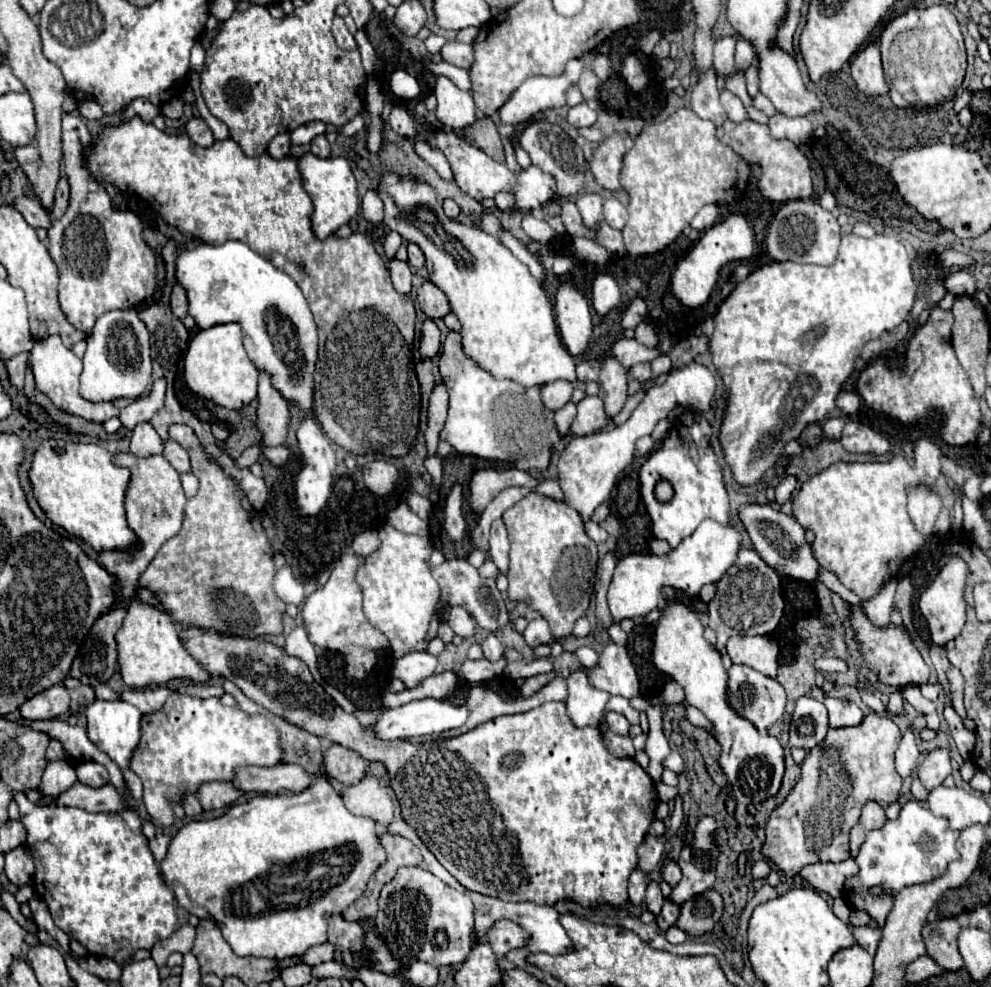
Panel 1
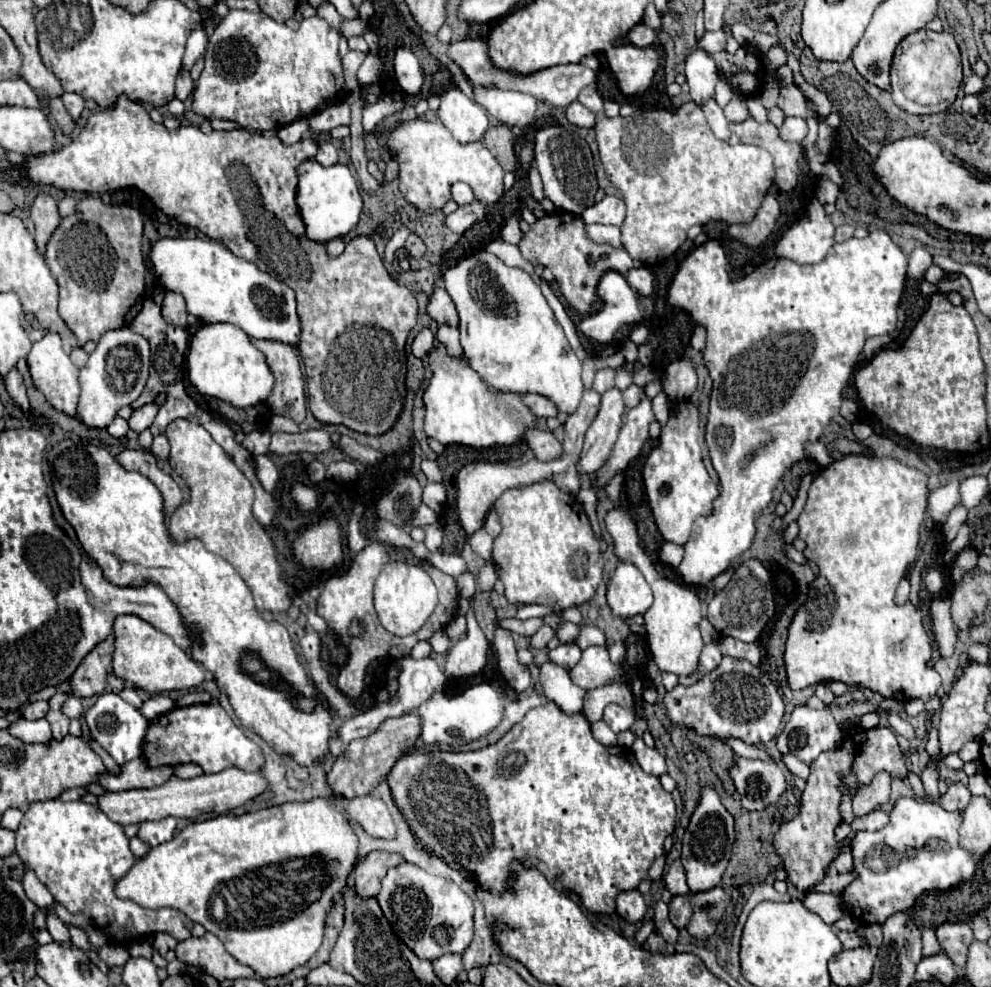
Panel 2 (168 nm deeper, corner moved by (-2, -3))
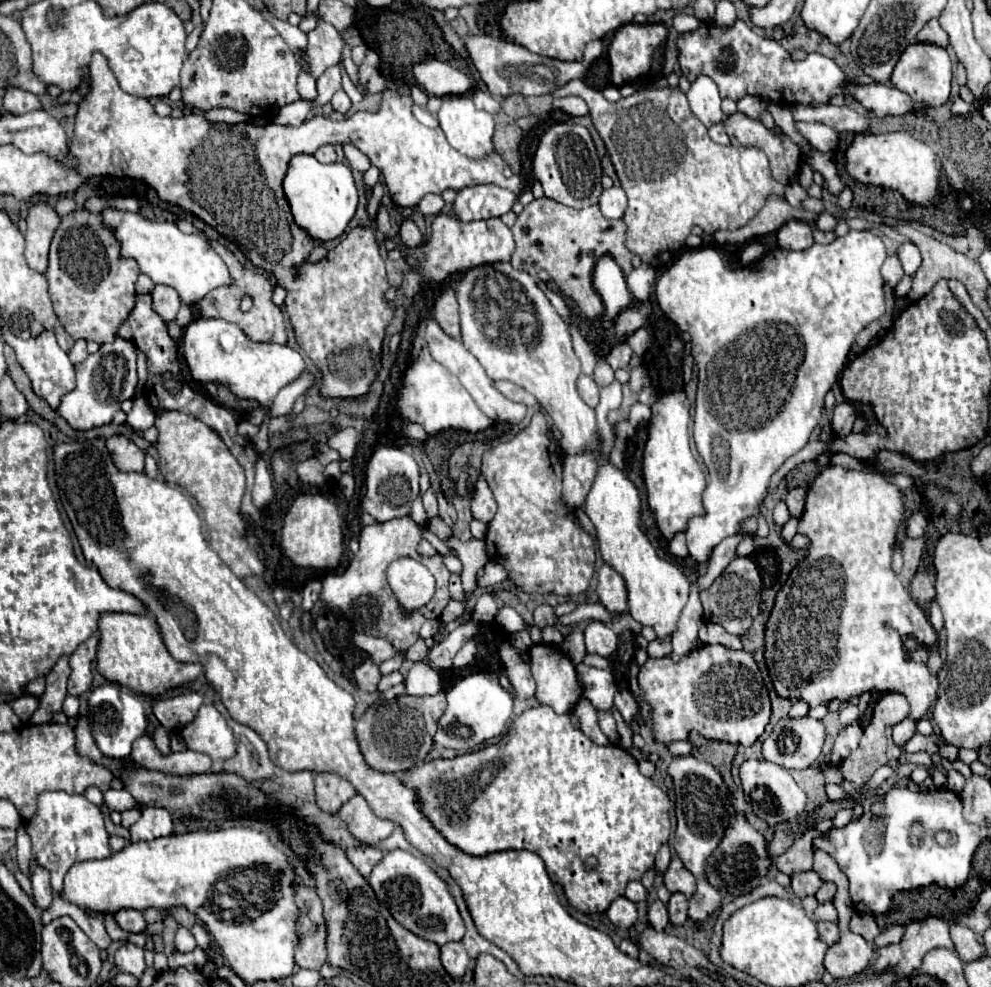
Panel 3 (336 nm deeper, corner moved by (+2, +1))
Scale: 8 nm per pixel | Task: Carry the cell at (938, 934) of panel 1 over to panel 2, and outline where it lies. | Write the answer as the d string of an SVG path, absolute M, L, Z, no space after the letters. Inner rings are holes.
M943 923L937 927L937 939L941 941L947 957L957 967L965 967L967 949L975 939L971 927L967 923Z

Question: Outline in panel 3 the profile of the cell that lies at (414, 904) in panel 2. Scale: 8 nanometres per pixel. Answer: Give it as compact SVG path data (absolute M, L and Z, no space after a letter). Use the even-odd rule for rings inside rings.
M389 851L383 855L381 863L373 869L369 877L377 899L389 907L391 915L399 925L407 927L411 933L421 939L433 941L439 947L449 941L461 941L465 935L465 923L459 915L457 903L449 891L449 885L423 861L411 855L409 851Z

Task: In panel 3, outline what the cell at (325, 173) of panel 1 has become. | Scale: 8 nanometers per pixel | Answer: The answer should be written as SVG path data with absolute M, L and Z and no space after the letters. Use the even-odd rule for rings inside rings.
M295 155L289 161L283 189L295 223L303 227L315 241L331 241L339 237L357 209L357 189L353 185L351 169L345 163L323 165L313 155Z

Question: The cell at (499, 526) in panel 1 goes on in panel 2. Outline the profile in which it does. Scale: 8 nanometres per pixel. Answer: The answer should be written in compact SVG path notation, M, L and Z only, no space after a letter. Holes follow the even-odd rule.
M491 509L491 511L487 513L487 519L485 519L485 525L483 525L483 527L487 529L487 533L489 533L491 537L499 535L499 531L501 531L501 523L499 523L499 515L495 513L495 509Z

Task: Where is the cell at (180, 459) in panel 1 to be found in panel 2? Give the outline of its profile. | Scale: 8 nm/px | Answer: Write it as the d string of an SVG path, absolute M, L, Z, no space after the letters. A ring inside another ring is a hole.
M157 435L157 437L153 439L153 443L151 443L151 453L157 455L157 457L161 457L161 459L167 459L167 455L169 455L169 441L167 441L165 435Z

